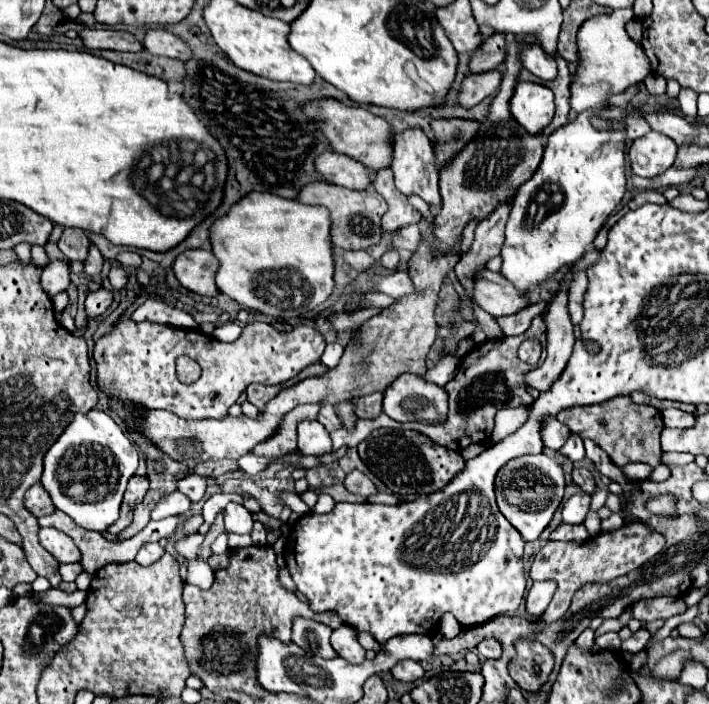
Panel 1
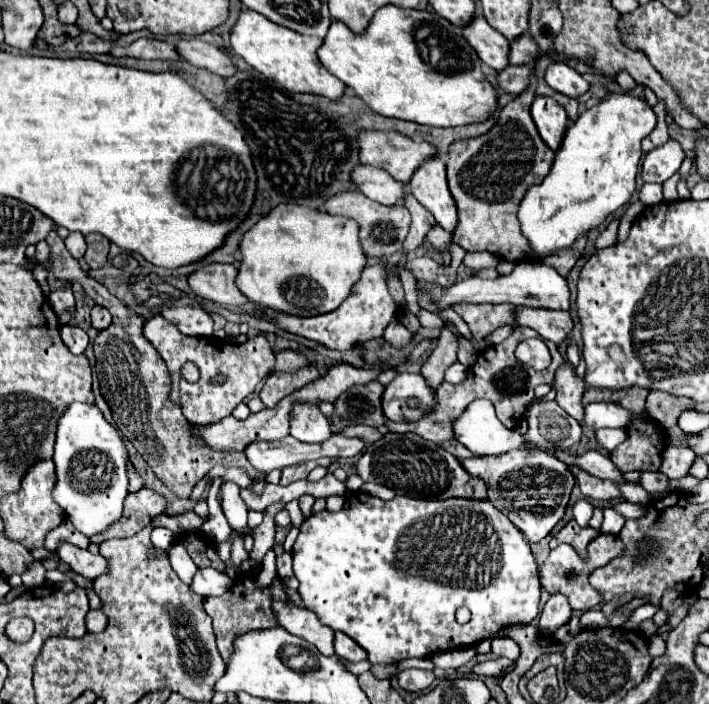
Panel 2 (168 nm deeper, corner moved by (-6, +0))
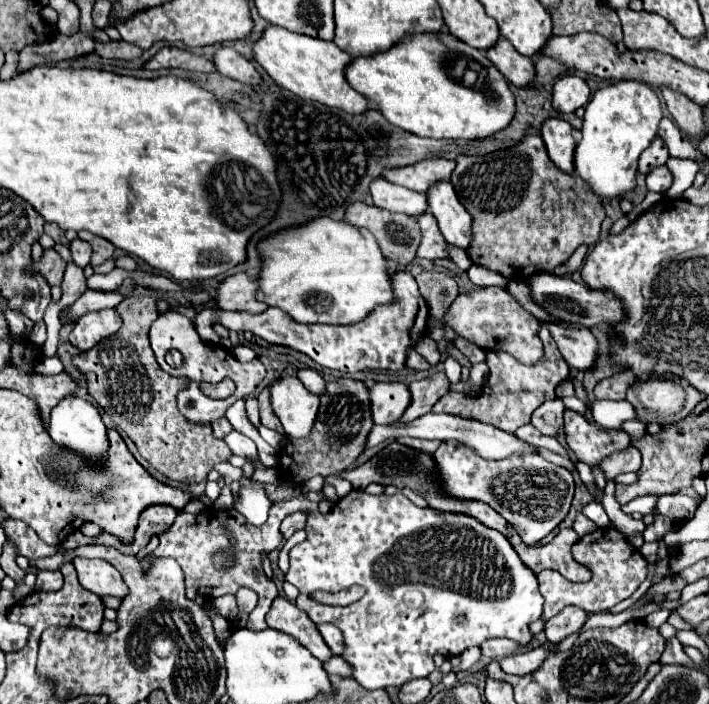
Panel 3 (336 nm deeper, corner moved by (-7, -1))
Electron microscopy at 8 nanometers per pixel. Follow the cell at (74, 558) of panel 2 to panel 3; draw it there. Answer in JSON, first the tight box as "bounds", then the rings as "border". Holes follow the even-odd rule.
{"bounds":[73,558,129,598],"border":[[[75,558],[73,566],[79,574],[79,582],[85,590],[97,594],[97,596],[115,596],[125,598],[129,588],[123,582],[121,574],[105,560],[87,560],[87,558]]]}

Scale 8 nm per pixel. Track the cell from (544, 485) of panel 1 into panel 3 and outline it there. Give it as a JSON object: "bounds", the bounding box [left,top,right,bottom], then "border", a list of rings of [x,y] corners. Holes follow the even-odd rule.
{"bounds":[433,440,573,546],"border":[[[457,440],[441,442],[433,452],[441,492],[457,500],[479,500],[499,512],[529,546],[545,538],[567,516],[573,500],[573,476],[567,468],[555,466],[539,454],[519,454],[507,460],[483,460]]]}

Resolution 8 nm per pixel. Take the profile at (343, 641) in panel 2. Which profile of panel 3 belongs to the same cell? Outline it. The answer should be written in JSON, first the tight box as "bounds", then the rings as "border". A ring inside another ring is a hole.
{"bounds":[317,624,343,656],"border":[[[319,624],[317,630],[319,630],[319,634],[323,636],[325,644],[331,648],[331,652],[333,652],[335,656],[339,656],[339,654],[343,652],[343,636],[341,636],[339,628],[335,628],[333,624]]]}

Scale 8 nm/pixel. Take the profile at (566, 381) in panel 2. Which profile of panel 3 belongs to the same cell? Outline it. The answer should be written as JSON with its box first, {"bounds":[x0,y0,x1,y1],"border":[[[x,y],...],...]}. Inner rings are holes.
{"bounds":[563,410,631,466],"border":[[[565,410],[563,430],[569,450],[587,466],[597,466],[603,456],[611,456],[611,452],[621,452],[623,448],[631,446],[631,438],[625,430],[601,428],[573,410]]]}

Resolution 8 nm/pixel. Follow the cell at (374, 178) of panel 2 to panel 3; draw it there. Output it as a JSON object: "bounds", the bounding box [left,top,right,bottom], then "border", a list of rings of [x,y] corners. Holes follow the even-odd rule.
{"bounds":[371,178,427,216],"border":[[[377,178],[371,182],[371,196],[375,206],[391,212],[401,212],[407,216],[421,216],[427,212],[425,194],[411,192],[409,188],[387,182],[385,178]]]}

